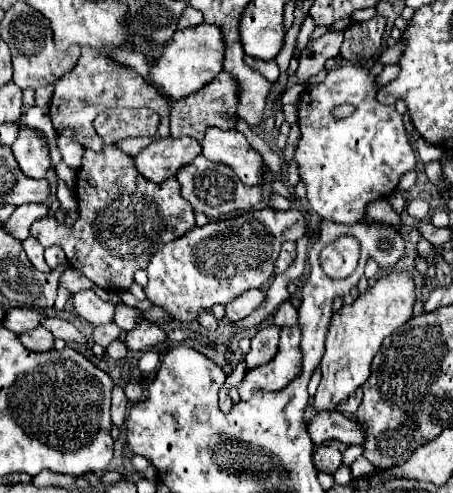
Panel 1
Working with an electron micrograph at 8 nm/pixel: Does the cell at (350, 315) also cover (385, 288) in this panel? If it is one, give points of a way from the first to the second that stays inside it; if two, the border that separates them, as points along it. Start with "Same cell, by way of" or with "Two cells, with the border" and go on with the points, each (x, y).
Same cell, by way of (368, 302)

